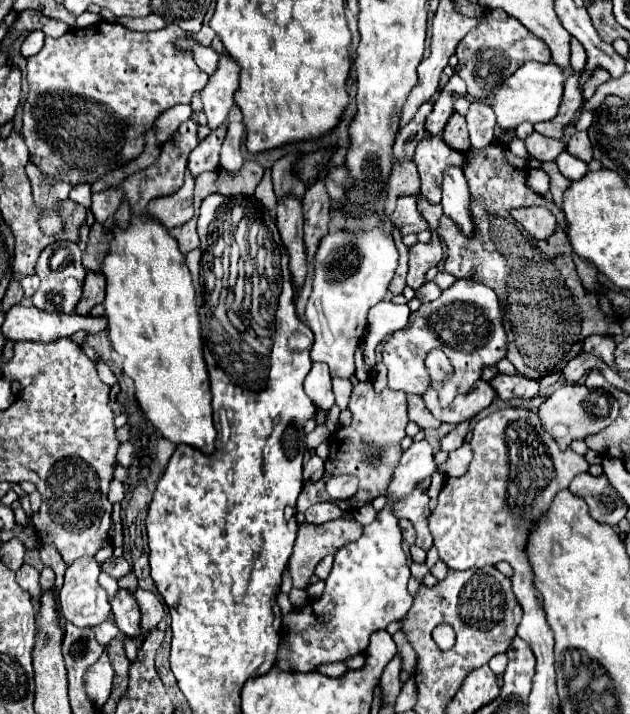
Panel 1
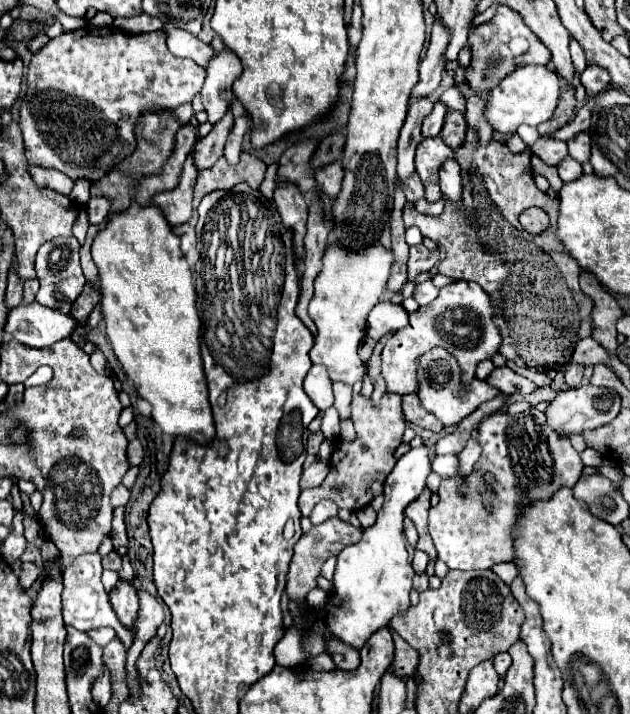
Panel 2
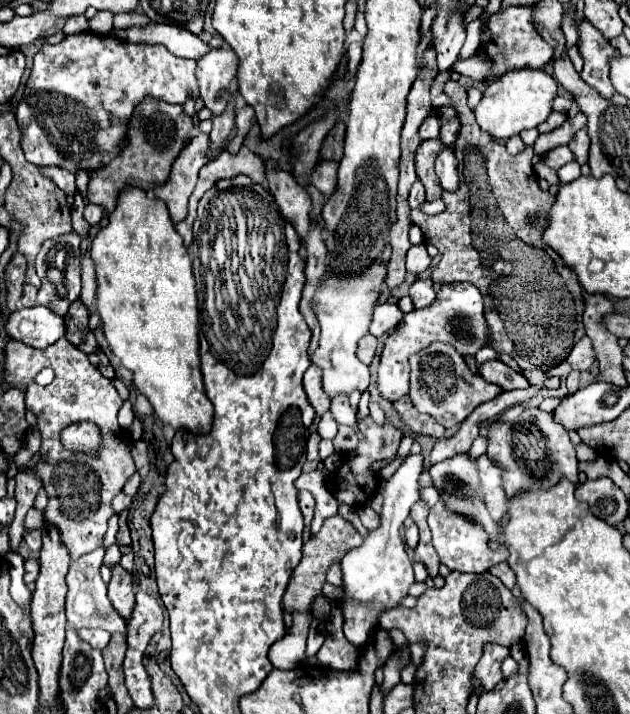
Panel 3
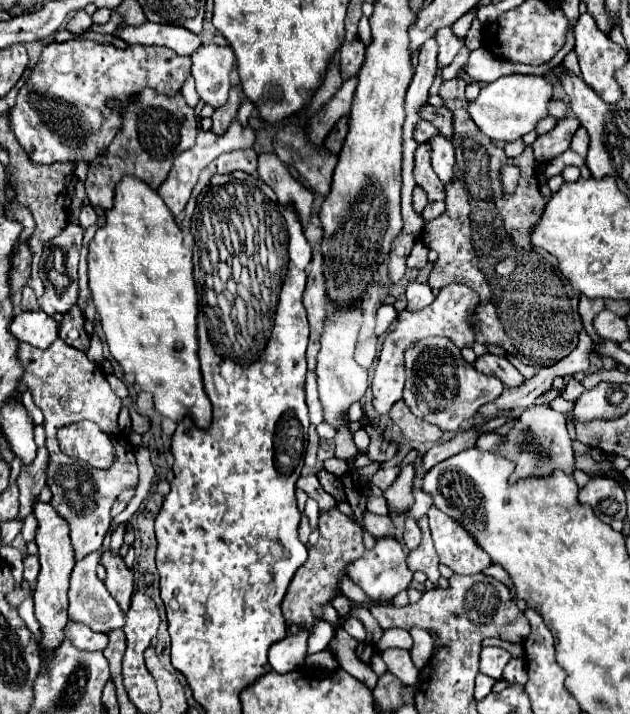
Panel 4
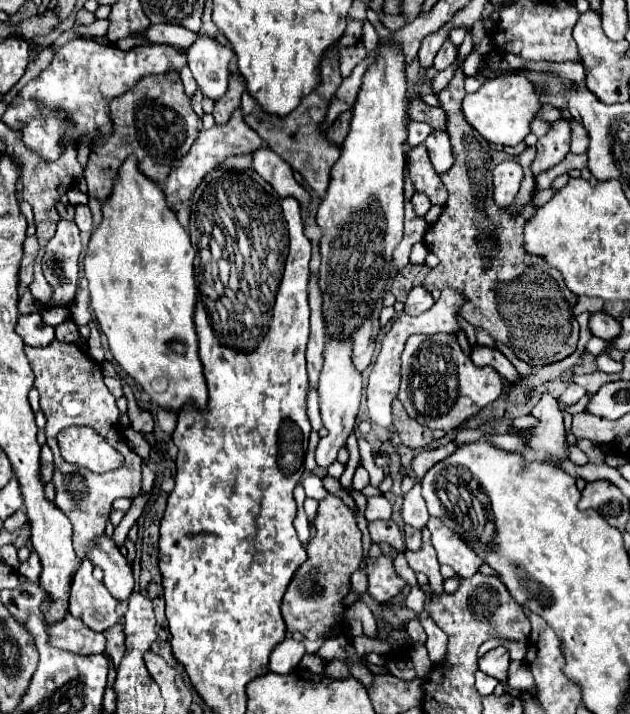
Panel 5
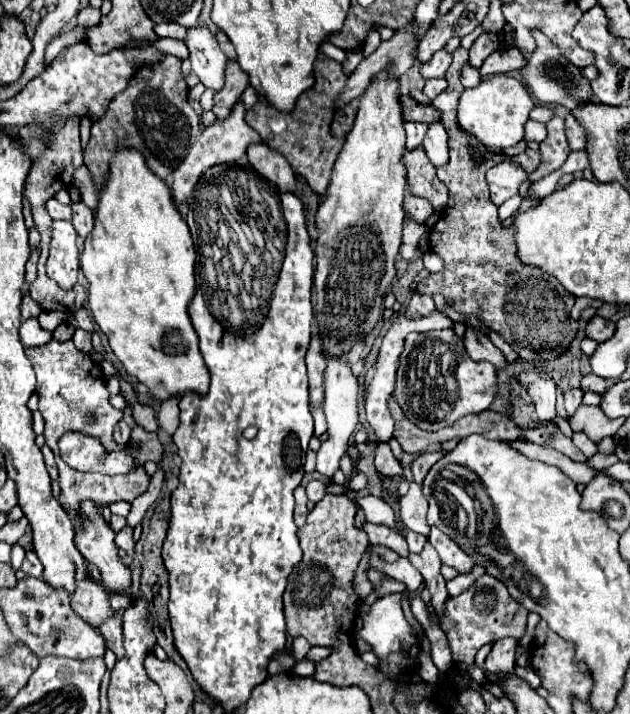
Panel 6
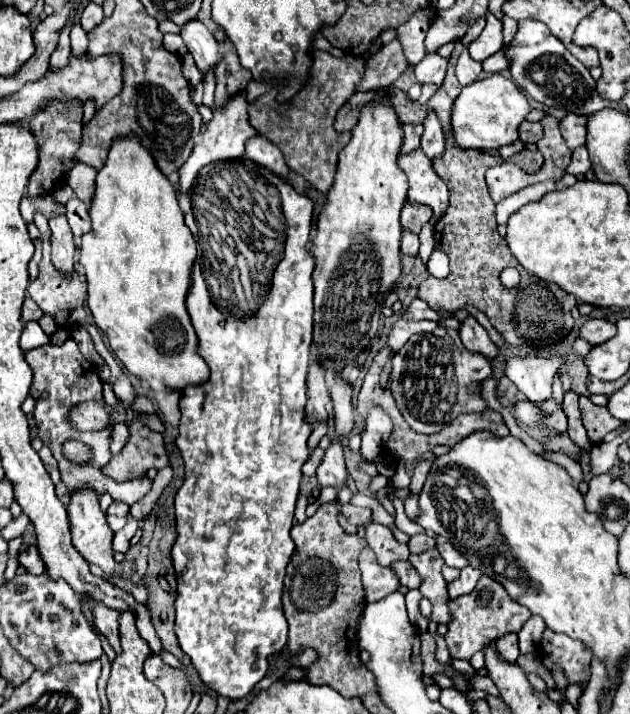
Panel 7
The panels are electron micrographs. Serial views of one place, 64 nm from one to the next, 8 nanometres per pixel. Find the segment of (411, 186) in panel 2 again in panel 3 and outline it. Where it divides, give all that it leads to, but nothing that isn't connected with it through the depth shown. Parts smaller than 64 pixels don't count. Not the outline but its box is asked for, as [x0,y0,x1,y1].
[408,180,426,208]

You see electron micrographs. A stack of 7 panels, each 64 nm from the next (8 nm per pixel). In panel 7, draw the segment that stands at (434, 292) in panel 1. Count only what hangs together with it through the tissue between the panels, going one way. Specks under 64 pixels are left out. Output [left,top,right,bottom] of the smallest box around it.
[402,298,440,320]

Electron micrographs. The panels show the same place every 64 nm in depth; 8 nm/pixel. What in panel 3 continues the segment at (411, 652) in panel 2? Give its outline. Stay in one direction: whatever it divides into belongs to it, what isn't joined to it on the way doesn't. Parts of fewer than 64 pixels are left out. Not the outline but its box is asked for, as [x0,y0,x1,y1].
[380,648,410,694]

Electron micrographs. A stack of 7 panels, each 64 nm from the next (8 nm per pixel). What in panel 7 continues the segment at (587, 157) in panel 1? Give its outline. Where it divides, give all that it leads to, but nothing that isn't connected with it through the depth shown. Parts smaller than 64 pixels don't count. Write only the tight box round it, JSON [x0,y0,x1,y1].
[560,112,588,150]

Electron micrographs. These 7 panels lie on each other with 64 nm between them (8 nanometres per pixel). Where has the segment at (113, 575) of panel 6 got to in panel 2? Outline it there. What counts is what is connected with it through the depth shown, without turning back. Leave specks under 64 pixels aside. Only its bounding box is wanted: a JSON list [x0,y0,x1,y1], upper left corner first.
[110,580,138,628]

